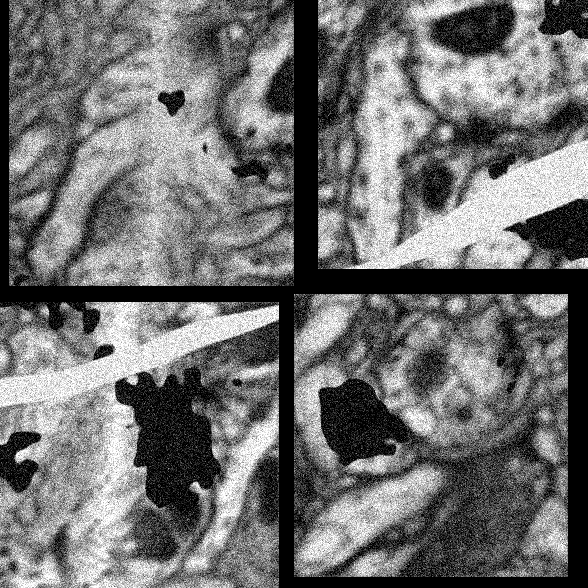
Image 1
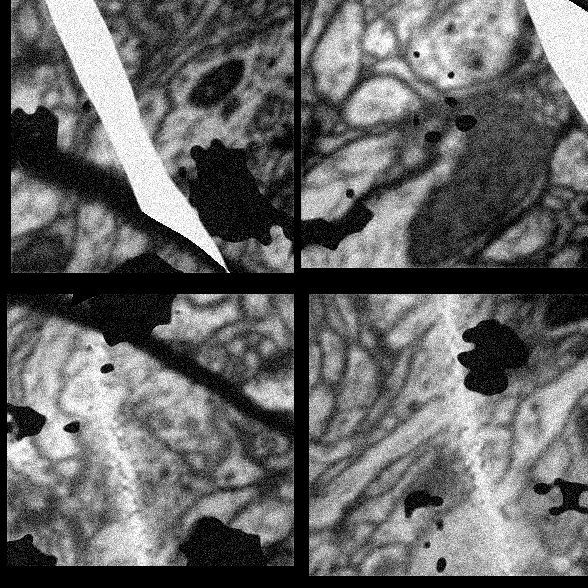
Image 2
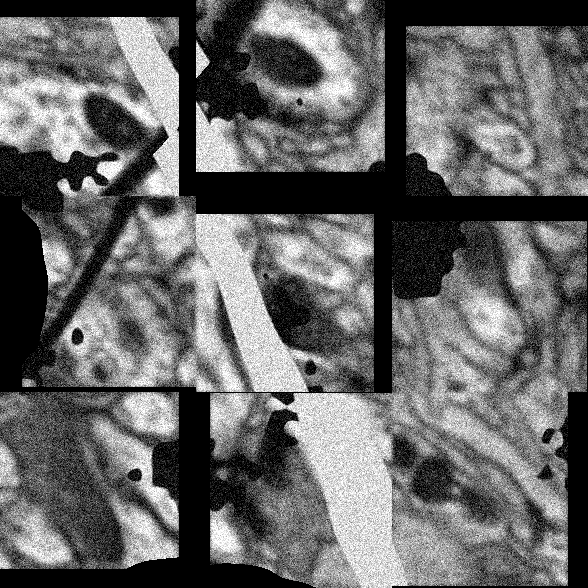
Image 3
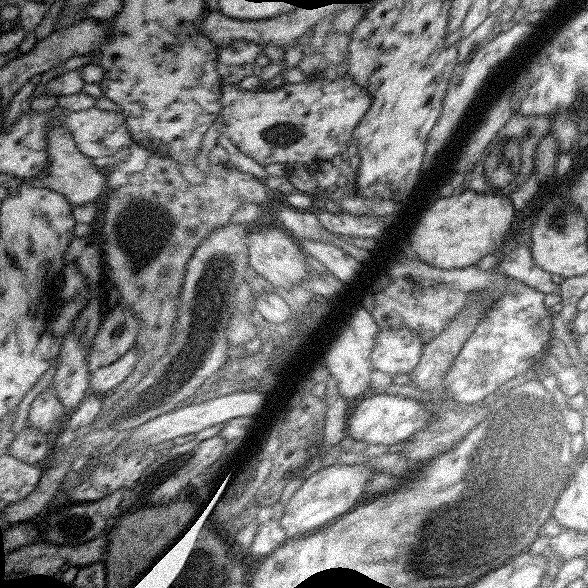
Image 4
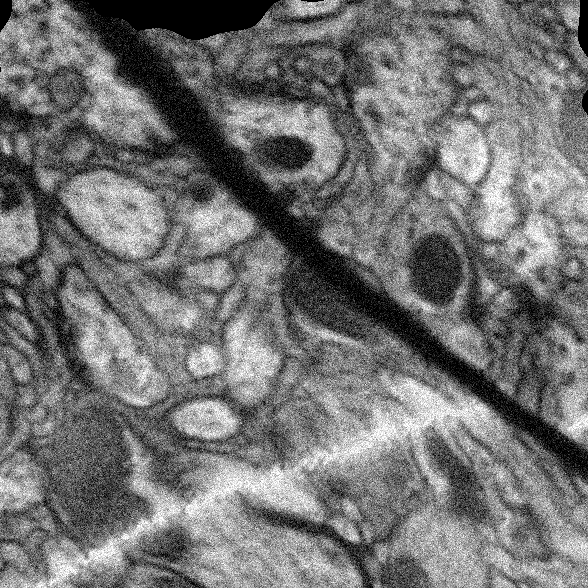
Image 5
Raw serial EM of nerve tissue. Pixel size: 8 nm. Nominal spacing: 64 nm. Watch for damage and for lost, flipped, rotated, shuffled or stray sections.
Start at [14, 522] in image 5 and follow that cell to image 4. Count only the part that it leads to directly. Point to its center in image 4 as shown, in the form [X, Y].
[570, 545]

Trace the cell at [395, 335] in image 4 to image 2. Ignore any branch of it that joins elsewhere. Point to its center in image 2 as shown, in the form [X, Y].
[379, 38]

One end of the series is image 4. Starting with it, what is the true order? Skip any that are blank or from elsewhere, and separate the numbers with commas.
4, 5, 2, 3, 1

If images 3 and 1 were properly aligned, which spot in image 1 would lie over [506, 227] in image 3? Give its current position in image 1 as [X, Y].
[84, 192]

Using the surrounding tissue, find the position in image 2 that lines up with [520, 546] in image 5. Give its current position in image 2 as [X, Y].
[365, 522]

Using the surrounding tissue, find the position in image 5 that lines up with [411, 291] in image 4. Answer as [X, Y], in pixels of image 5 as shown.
[180, 289]

